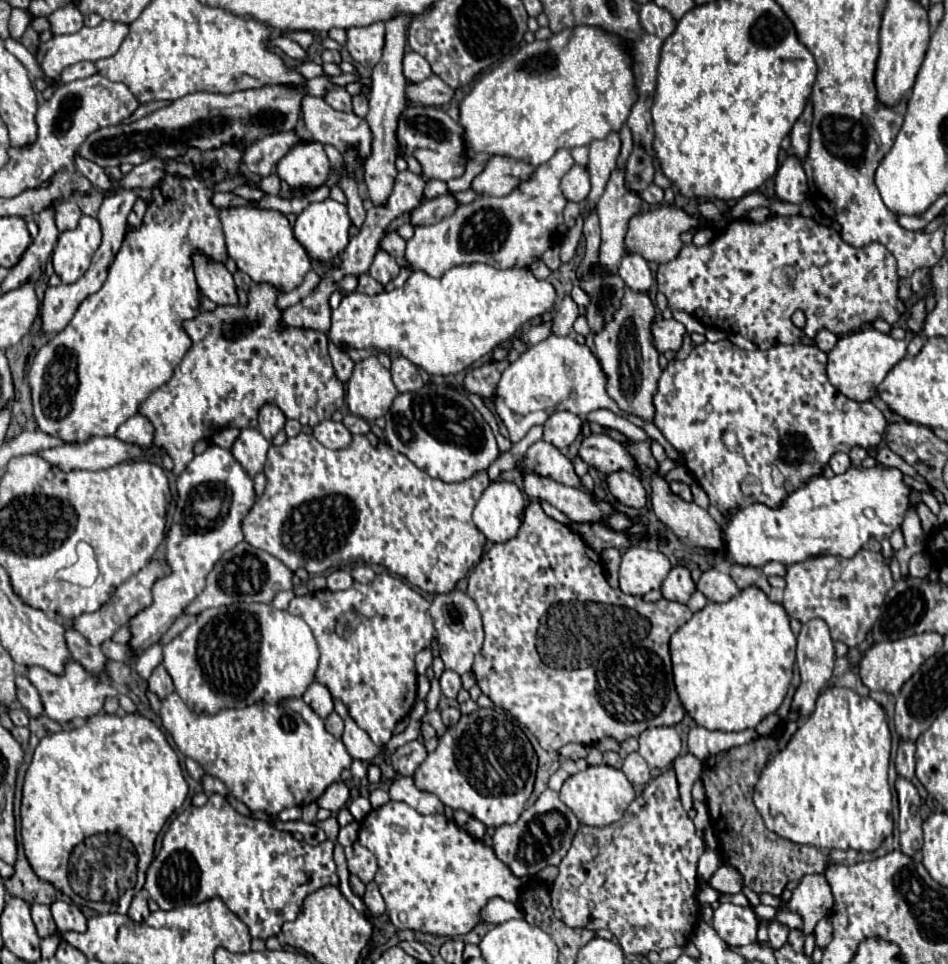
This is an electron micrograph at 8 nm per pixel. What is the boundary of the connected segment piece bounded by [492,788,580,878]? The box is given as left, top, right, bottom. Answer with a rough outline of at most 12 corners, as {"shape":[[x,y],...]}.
{"shape":[[548,788],[492,848],[518,878],[564,860],[580,820]]}

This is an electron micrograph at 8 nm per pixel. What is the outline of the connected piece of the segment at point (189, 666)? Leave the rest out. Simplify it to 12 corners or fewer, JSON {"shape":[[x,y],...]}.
{"shape":[[272,604],[208,608],[164,646],[198,714],[302,698],[310,626]]}

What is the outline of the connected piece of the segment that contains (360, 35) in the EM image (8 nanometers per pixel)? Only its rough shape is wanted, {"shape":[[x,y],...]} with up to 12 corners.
{"shape":[[384,22],[346,30],[346,48],[374,68],[384,48]]}

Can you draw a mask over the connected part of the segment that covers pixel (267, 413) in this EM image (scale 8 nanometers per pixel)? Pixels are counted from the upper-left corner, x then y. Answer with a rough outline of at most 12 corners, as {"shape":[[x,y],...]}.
{"shape":[[278,406],[260,408],[258,430],[270,440],[284,428]]}

